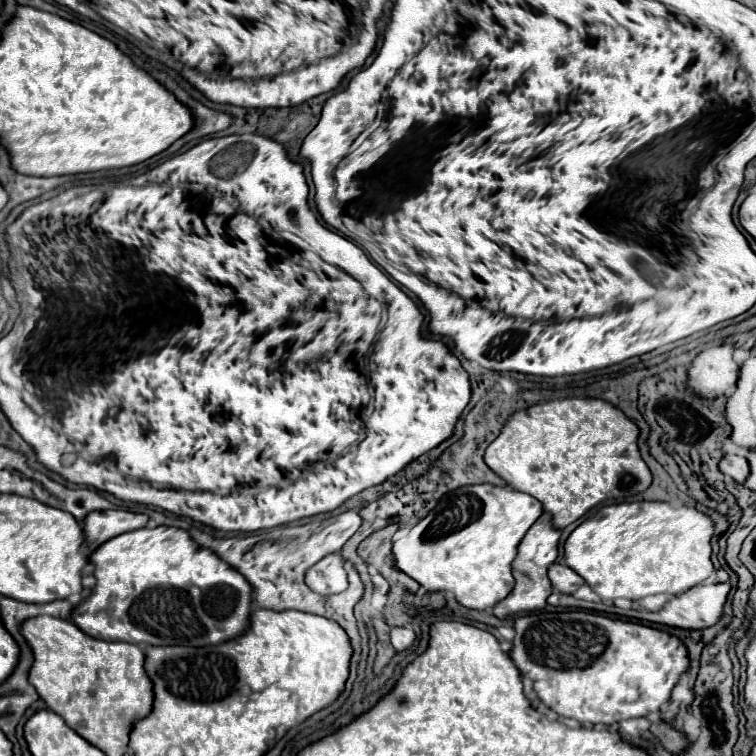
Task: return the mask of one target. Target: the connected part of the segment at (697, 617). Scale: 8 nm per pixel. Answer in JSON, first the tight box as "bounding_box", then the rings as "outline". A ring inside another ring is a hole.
{"bounding_box":[585,584,729,630],"outline":[[[713,584],[713,586],[693,586],[691,590],[671,598],[661,610],[657,612],[639,612],[639,610],[619,610],[615,606],[607,606],[603,610],[603,602],[589,602],[585,610],[595,610],[595,612],[605,612],[605,614],[619,614],[619,616],[631,616],[631,618],[641,618],[653,624],[665,624],[665,626],[675,626],[675,628],[685,628],[685,630],[703,630],[713,626],[721,614],[723,614],[723,604],[729,594],[729,584]]]}

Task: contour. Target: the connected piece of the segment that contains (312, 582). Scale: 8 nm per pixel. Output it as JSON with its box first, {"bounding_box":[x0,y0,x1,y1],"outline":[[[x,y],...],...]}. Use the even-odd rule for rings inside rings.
{"bounding_box":[307,554,347,596],"outline":[[[329,554],[321,562],[317,562],[313,568],[307,570],[307,586],[315,590],[317,594],[331,596],[343,592],[347,584],[347,572],[341,570],[341,556],[339,554]]]}

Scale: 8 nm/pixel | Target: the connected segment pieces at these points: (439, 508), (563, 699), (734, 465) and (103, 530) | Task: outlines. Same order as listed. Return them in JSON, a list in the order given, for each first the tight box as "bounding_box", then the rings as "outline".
[{"bounding_box":[393,484,541,610],"outline":[[[473,484],[445,494],[437,506],[403,538],[393,542],[397,566],[429,592],[447,590],[459,604],[485,610],[493,608],[513,590],[511,562],[517,546],[541,516],[541,504],[515,488]]]},{"bounding_box":[509,610,689,724],"outline":[[[585,610],[535,612],[515,618],[513,628],[515,638],[509,656],[519,668],[521,676],[533,682],[533,690],[547,708],[559,716],[575,718],[579,722],[613,724],[659,712],[661,704],[669,700],[679,674],[689,666],[687,650],[679,638],[649,626],[621,622]]]},{"bounding_box":[719,454,749,482],"outline":[[[727,454],[723,456],[723,460],[719,462],[719,470],[729,476],[735,482],[745,482],[749,476],[749,462],[745,456],[737,456],[737,454]]]},{"bounding_box":[83,510,147,550],"outline":[[[103,510],[103,512],[91,512],[87,514],[87,518],[83,520],[83,534],[85,534],[85,544],[95,550],[99,548],[103,542],[143,528],[147,524],[147,516],[145,514],[133,514],[133,512],[125,512],[125,510]]]}]

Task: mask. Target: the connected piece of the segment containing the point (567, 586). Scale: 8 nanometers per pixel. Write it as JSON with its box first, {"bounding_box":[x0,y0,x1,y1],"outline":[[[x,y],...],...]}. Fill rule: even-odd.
{"bounding_box":[549,564,585,594],"outline":[[[553,564],[549,568],[549,580],[551,580],[553,588],[563,594],[573,594],[579,586],[585,584],[585,580],[575,570],[571,570],[569,566],[563,566],[563,564]]]}

